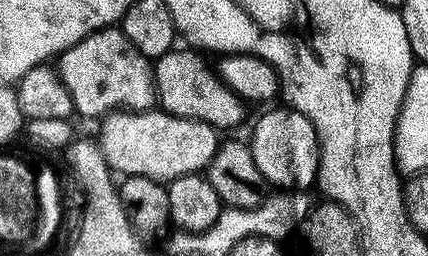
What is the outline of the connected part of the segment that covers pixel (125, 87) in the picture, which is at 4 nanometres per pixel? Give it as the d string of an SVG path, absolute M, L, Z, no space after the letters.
M113 28L100 30L82 40L74 48L70 48L58 59L58 73L60 82L69 90L73 98L75 113L84 118L103 120L110 114L117 112L148 112L157 105L156 71L153 63L138 48L134 48L132 41L125 36L123 29Z

